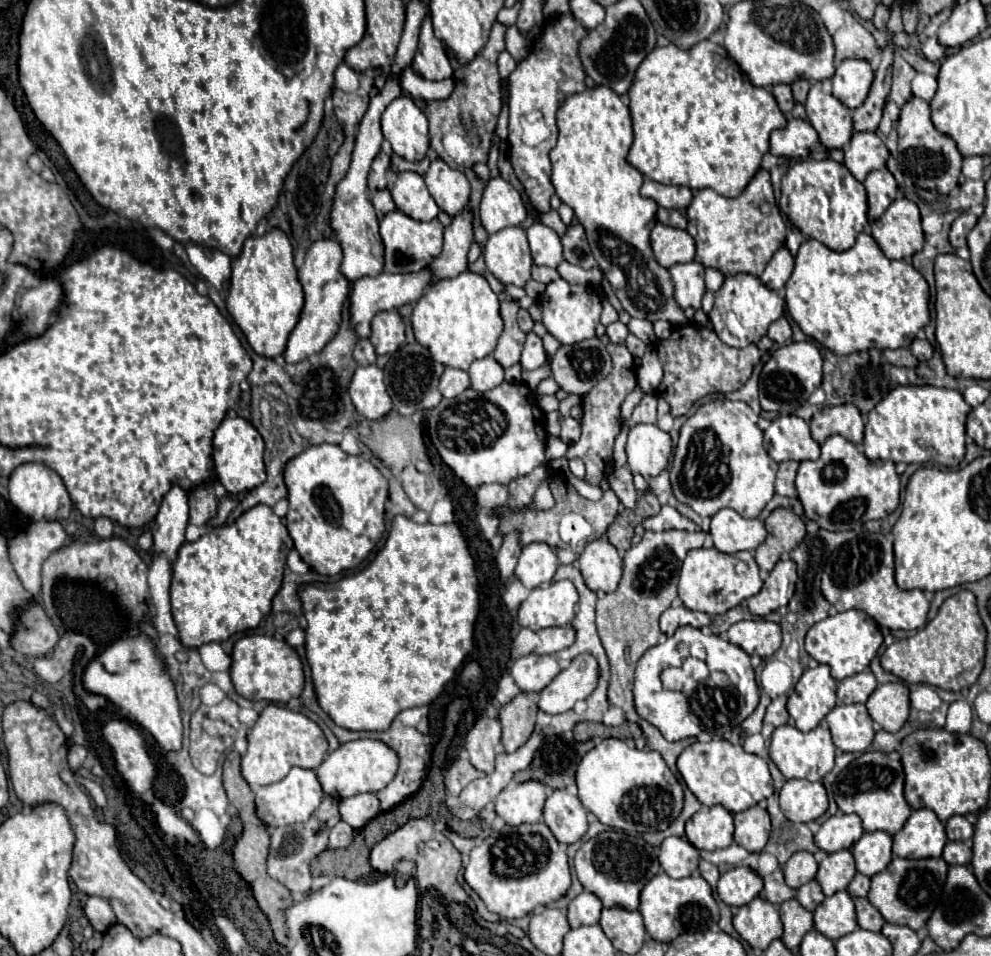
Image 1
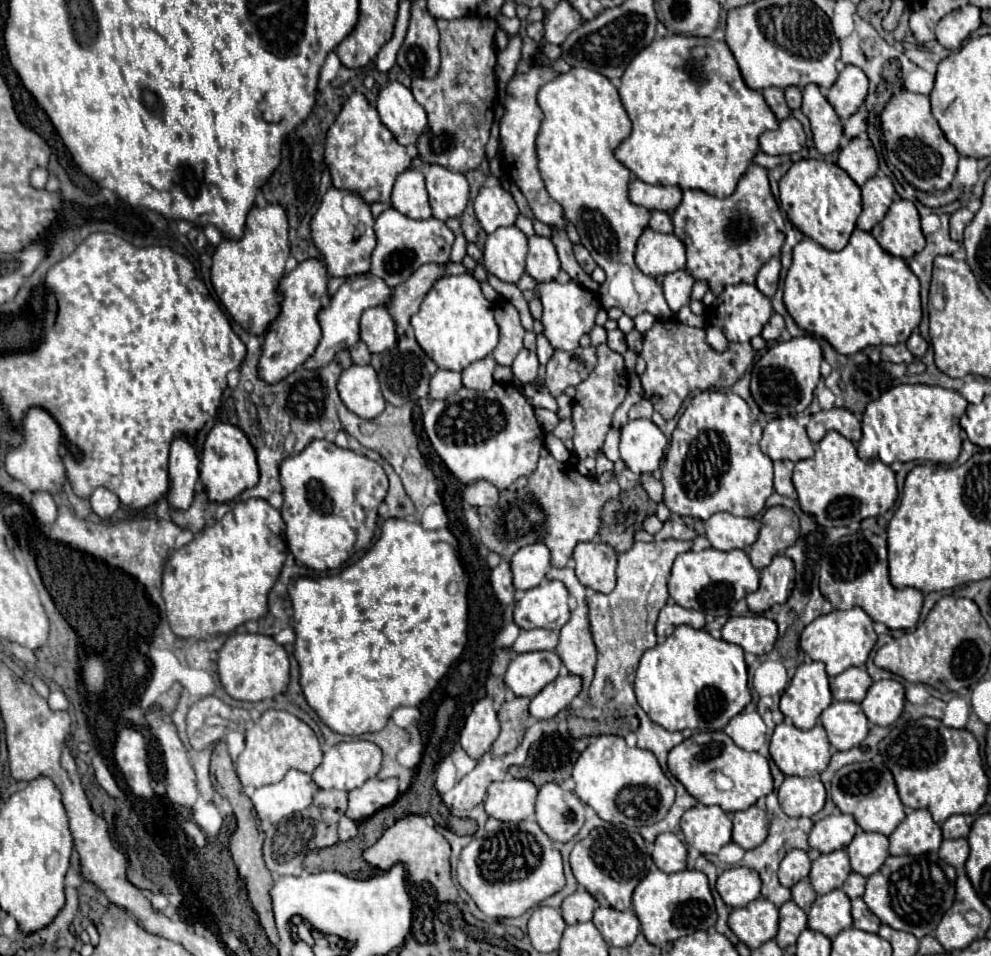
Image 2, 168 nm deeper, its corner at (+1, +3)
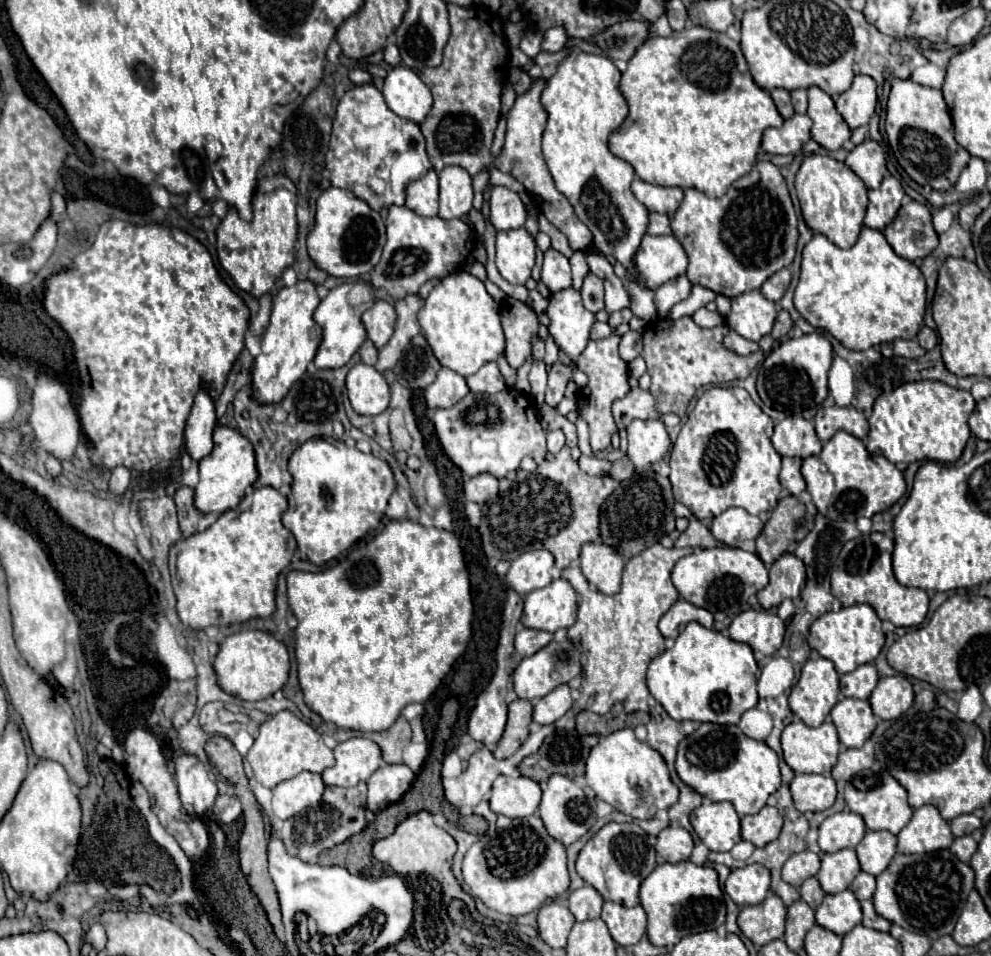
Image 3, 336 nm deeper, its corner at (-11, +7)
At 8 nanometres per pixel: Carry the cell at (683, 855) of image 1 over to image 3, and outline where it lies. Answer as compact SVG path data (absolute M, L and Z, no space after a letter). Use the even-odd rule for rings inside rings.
M667 826L657 834L655 850L657 850L657 856L661 856L665 862L671 862L671 864L685 862L691 856L693 838L681 826Z

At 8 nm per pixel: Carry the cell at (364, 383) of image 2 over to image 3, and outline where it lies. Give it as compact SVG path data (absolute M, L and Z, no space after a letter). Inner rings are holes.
M363 362L355 364L347 374L347 396L361 416L381 414L389 406L389 386L383 374Z

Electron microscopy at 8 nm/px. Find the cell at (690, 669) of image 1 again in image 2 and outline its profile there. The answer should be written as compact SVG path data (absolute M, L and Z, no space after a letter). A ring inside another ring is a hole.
M677 626L661 644L649 648L639 662L635 696L653 722L665 730L723 730L751 702L745 652L737 644L715 640L707 630Z

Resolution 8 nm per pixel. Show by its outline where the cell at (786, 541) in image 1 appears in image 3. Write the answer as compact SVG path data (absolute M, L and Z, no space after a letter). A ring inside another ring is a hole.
M791 494L779 498L777 508L757 536L757 556L765 564L773 564L791 544L801 542L813 528L813 516L807 508Z

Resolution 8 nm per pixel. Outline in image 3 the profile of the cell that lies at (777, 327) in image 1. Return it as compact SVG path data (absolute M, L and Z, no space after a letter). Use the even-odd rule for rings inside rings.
M779 310L777 320L775 320L775 326L773 326L773 330L771 330L771 336L777 340L777 338L785 336L785 334L791 330L791 326L793 326L793 322L791 322L789 312L787 312L787 310Z

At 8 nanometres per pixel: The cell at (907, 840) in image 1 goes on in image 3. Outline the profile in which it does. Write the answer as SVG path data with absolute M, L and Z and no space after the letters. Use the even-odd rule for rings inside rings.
M921 806L913 810L911 822L897 834L899 854L927 854L949 848L953 834L949 822L941 818L935 806Z

